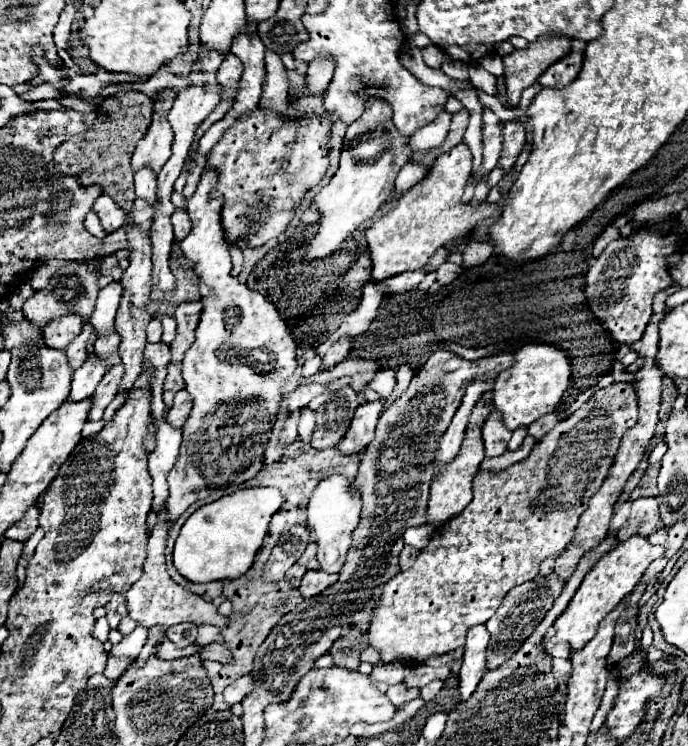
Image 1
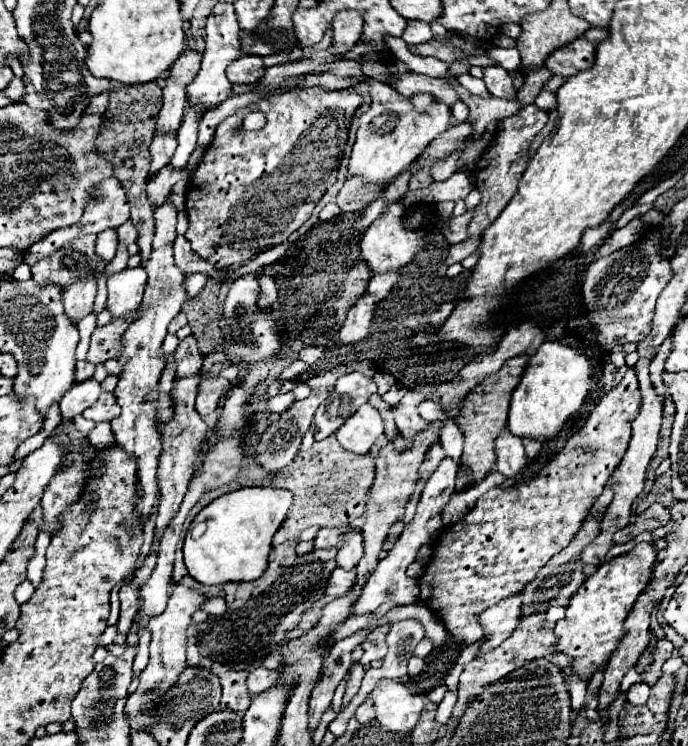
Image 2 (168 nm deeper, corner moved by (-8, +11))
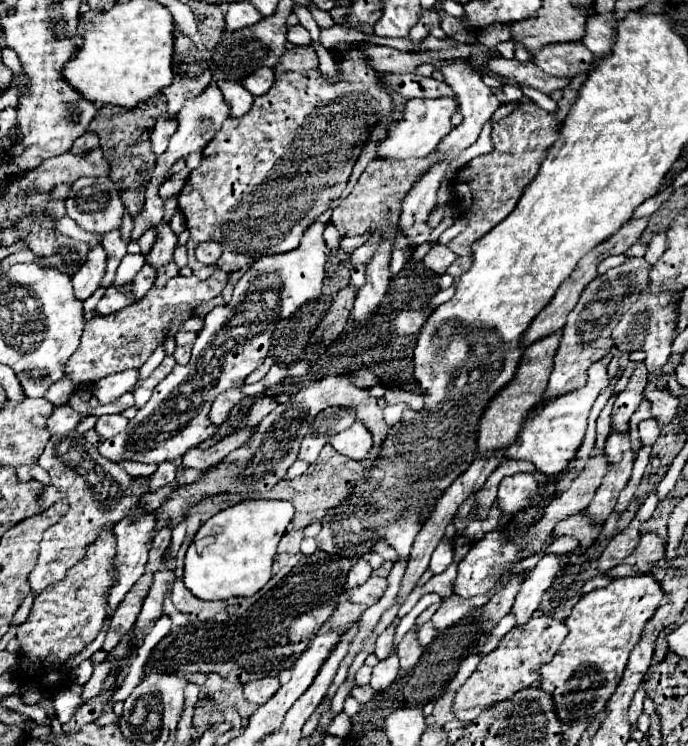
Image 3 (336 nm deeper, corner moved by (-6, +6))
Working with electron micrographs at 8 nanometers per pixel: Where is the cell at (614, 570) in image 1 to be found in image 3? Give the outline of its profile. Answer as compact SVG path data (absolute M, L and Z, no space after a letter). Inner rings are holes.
M652 574L614 578L608 586L596 588L580 598L564 620L568 636L550 664L542 666L540 686L554 696L554 708L560 720L576 722L592 718L604 710L614 686L620 682L628 654L640 640L642 626L662 602L662 586Z

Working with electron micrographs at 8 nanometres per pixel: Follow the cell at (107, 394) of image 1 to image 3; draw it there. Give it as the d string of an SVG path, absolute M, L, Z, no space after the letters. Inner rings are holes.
M104 414L104 416L98 416L98 422L96 422L94 430L102 438L112 438L112 436L120 434L122 430L126 430L128 424L130 424L130 420L124 418L122 414Z

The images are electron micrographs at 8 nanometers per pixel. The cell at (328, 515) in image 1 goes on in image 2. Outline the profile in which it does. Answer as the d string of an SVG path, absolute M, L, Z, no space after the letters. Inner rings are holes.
M350 529L344 537L346 539L338 547L336 561L338 561L338 567L350 571L350 569L354 569L360 563L362 555L364 555L364 549L362 549L362 533L358 529Z

